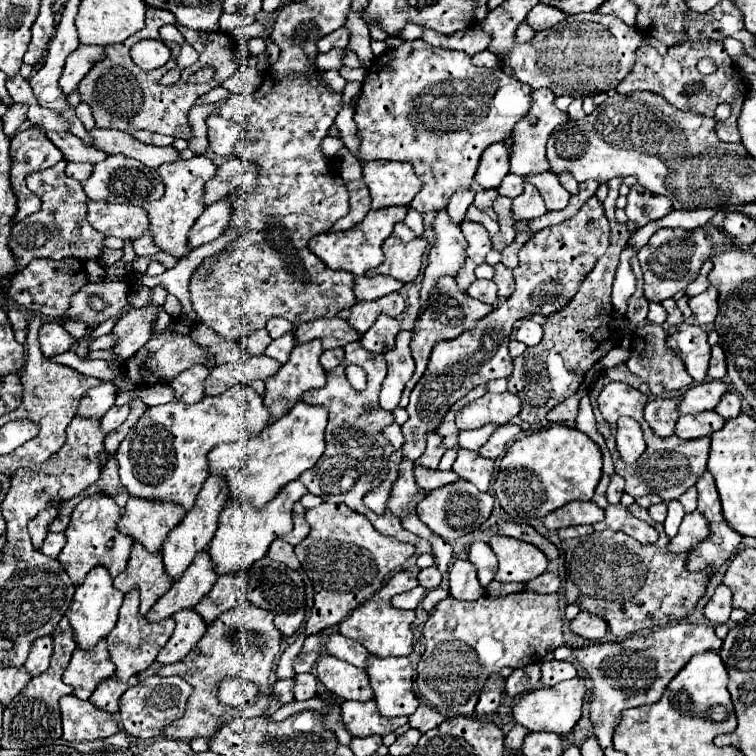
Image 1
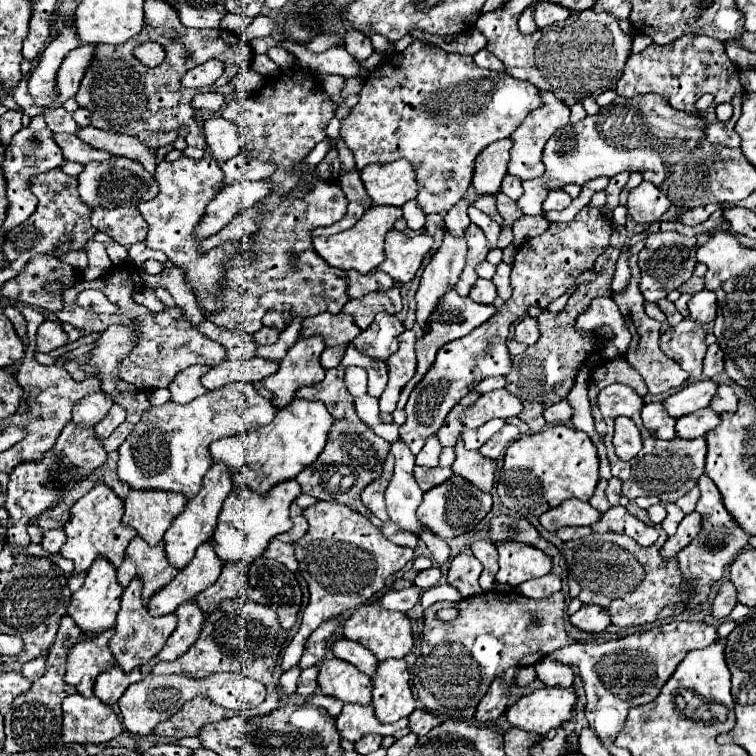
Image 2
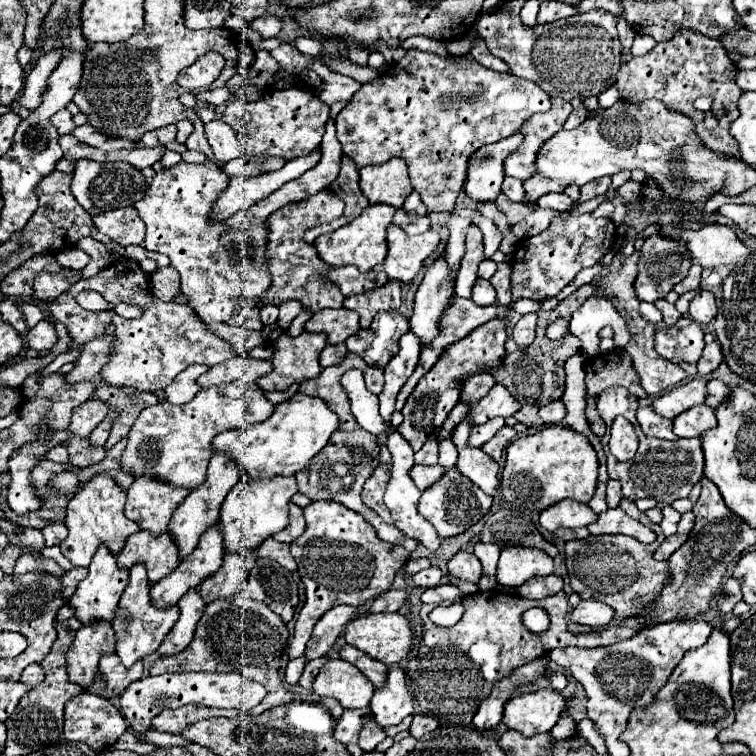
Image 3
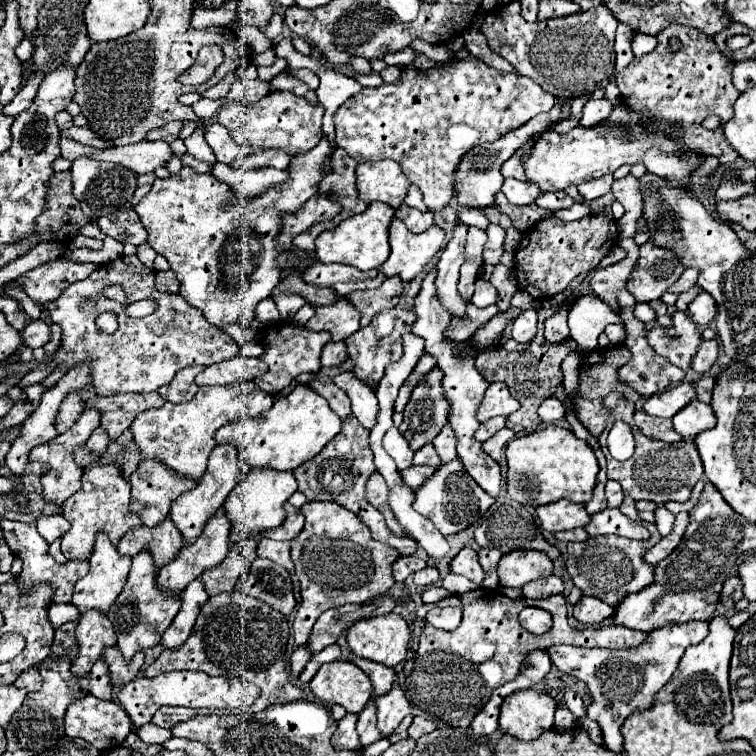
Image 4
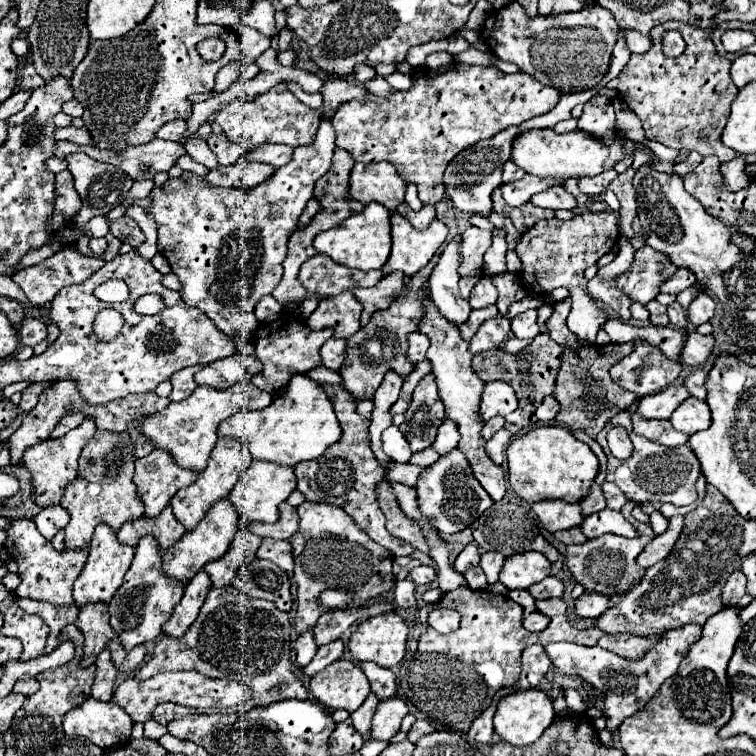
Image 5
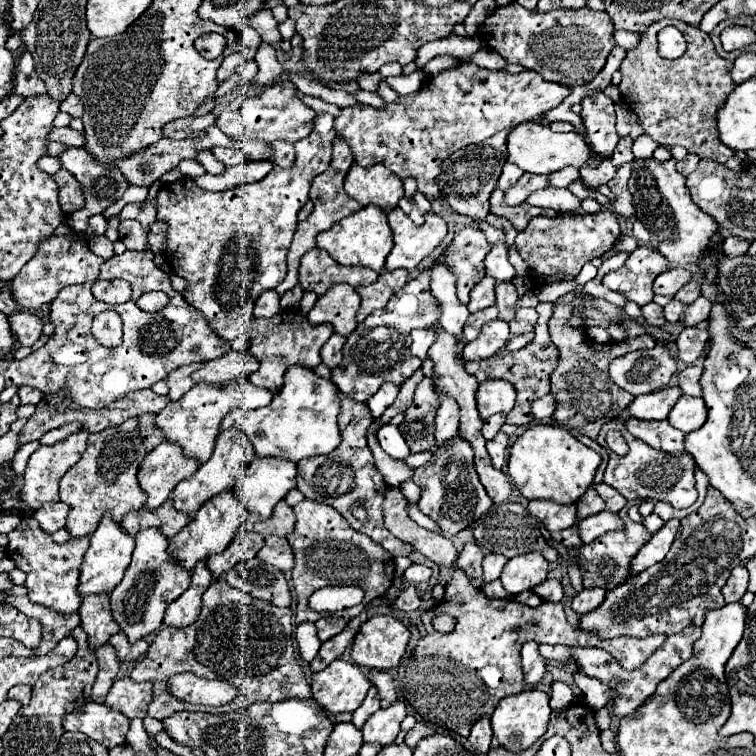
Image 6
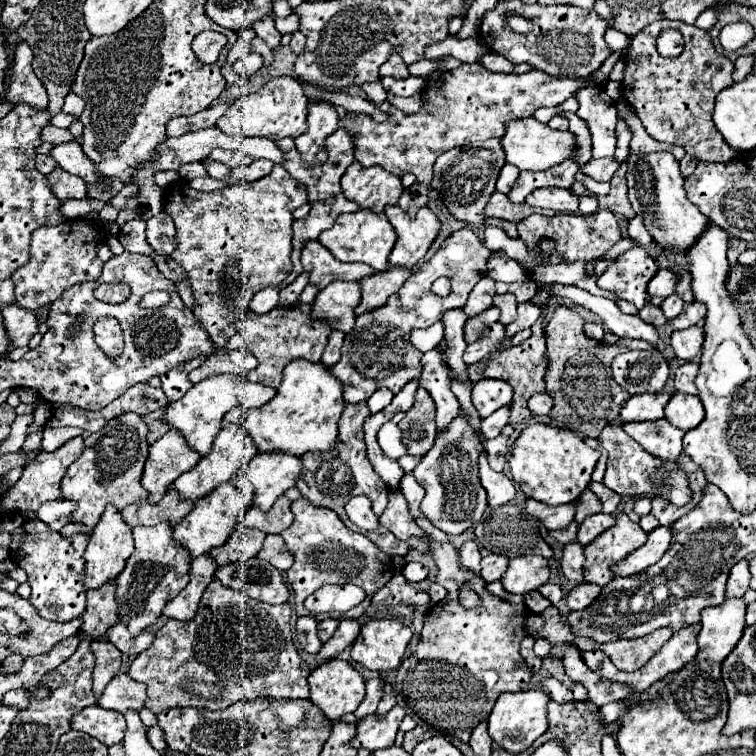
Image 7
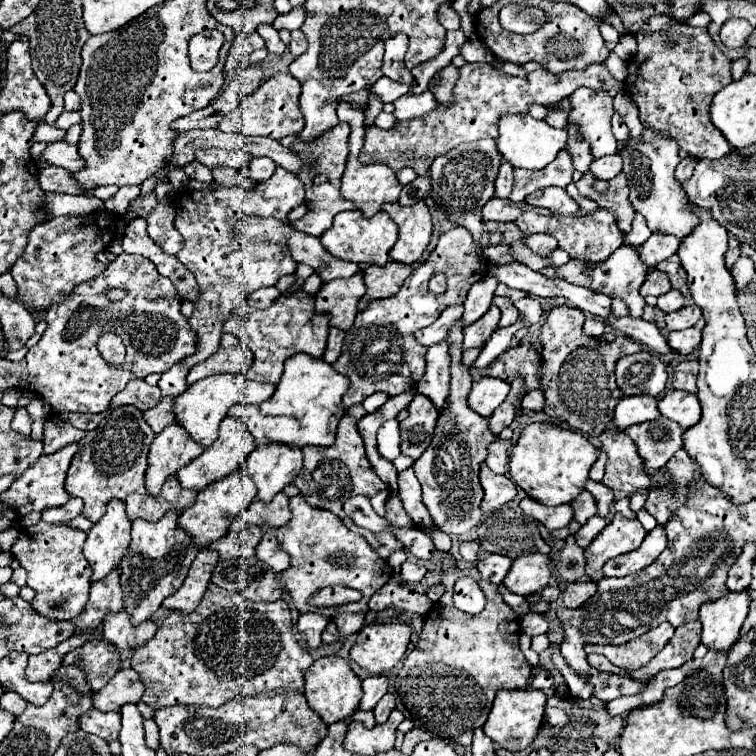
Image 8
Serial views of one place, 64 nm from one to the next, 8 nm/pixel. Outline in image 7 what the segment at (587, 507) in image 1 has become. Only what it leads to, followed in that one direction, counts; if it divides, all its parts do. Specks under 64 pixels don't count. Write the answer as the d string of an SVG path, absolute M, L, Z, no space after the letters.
M532 498L526 500L526 512L538 518L548 530L562 530L574 520L574 504L566 506L548 506Z

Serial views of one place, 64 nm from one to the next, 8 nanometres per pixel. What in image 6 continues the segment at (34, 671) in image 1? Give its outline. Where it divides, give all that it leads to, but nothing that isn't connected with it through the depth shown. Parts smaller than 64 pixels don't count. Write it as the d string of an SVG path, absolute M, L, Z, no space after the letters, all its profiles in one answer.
M14 686L8 692L8 698L10 700L20 700L20 704L28 704L30 696L32 696L32 688L30 686Z

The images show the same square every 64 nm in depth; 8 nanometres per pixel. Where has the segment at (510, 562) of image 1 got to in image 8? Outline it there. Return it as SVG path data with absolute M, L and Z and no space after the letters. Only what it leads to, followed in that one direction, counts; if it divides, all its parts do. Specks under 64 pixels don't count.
M544 554L518 556L504 578L504 586L520 596L532 596L548 586L550 560Z

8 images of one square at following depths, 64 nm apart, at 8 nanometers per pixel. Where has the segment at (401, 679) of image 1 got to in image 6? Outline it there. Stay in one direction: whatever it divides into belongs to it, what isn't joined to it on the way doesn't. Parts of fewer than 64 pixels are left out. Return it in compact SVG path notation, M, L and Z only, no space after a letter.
M394 702L390 708L386 710L378 710L374 712L368 722L364 724L364 744L380 744L380 746L388 746L394 742L394 738L400 732L400 722L406 716L406 706L402 702Z

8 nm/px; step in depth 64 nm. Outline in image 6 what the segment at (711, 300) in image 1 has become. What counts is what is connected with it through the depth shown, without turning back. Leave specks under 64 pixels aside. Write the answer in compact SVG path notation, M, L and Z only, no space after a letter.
M702 296L698 300L694 300L690 306L686 306L684 316L682 316L682 324L684 326L696 326L698 322L706 320L710 316L710 300L704 300Z

